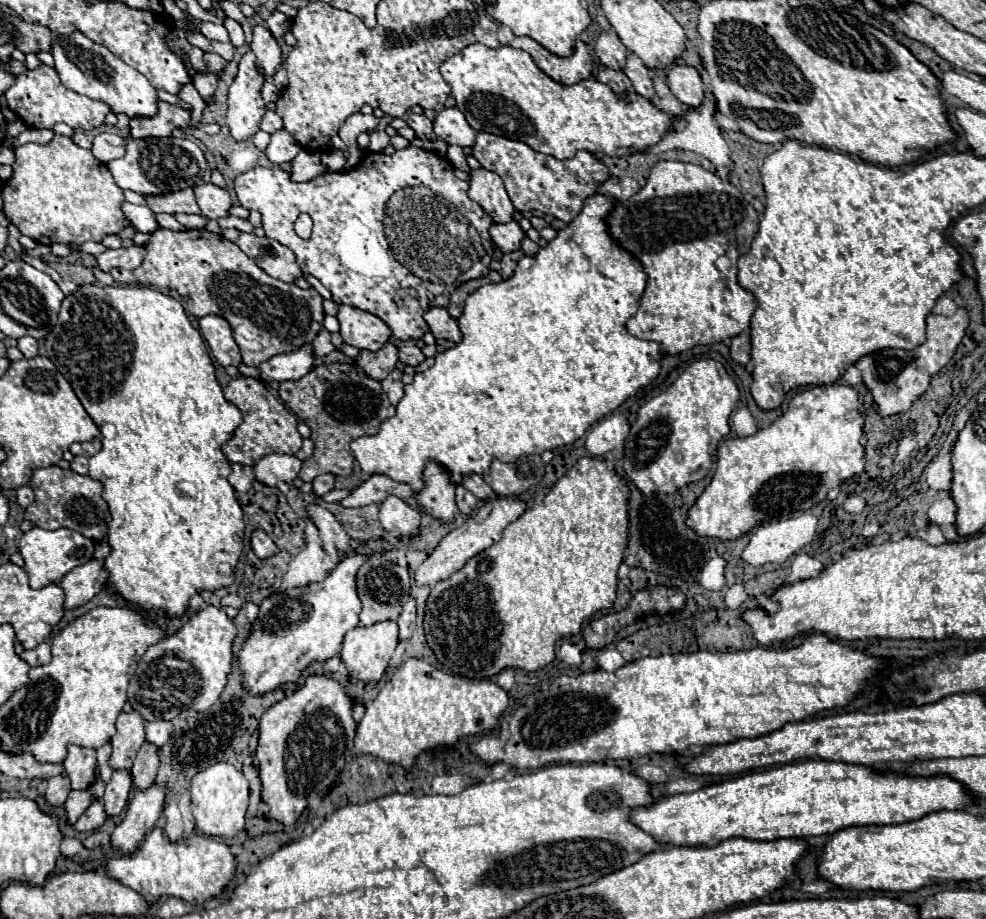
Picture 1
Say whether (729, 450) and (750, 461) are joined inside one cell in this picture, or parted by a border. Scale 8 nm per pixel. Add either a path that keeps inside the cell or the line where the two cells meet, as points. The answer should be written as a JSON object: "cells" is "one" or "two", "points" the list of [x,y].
{"cells":"one","points":[[740,455]]}

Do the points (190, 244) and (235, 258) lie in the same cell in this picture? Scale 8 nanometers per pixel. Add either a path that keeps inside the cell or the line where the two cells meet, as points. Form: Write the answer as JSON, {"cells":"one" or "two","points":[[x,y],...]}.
{"cells":"one","points":[[216,249]]}

